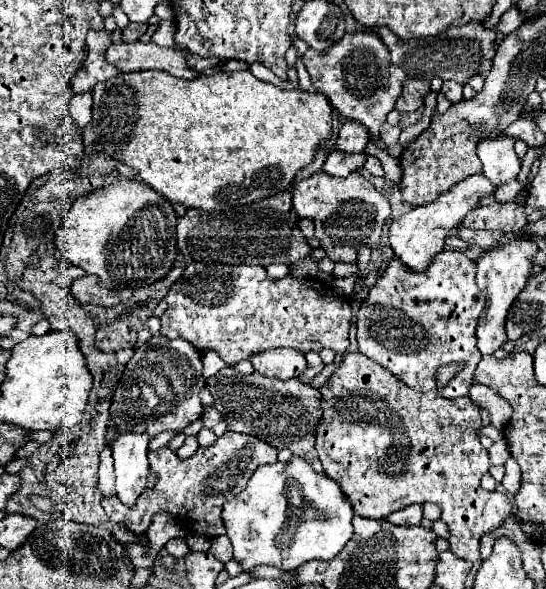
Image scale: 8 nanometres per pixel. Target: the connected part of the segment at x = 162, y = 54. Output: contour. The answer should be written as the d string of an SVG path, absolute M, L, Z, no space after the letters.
M153 42L113 44L105 52L105 60L117 66L121 72L135 70L165 70L177 78L195 78L197 72L185 66L183 52L179 48L161 48Z

